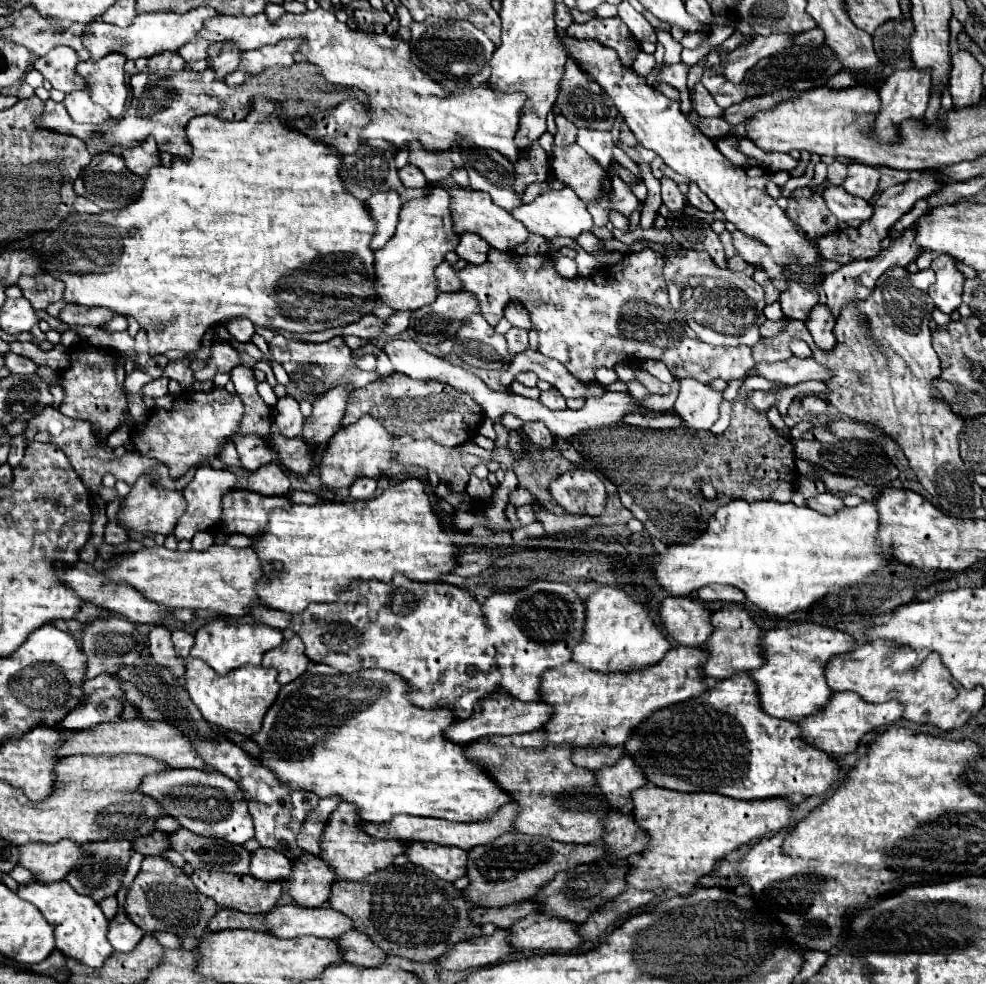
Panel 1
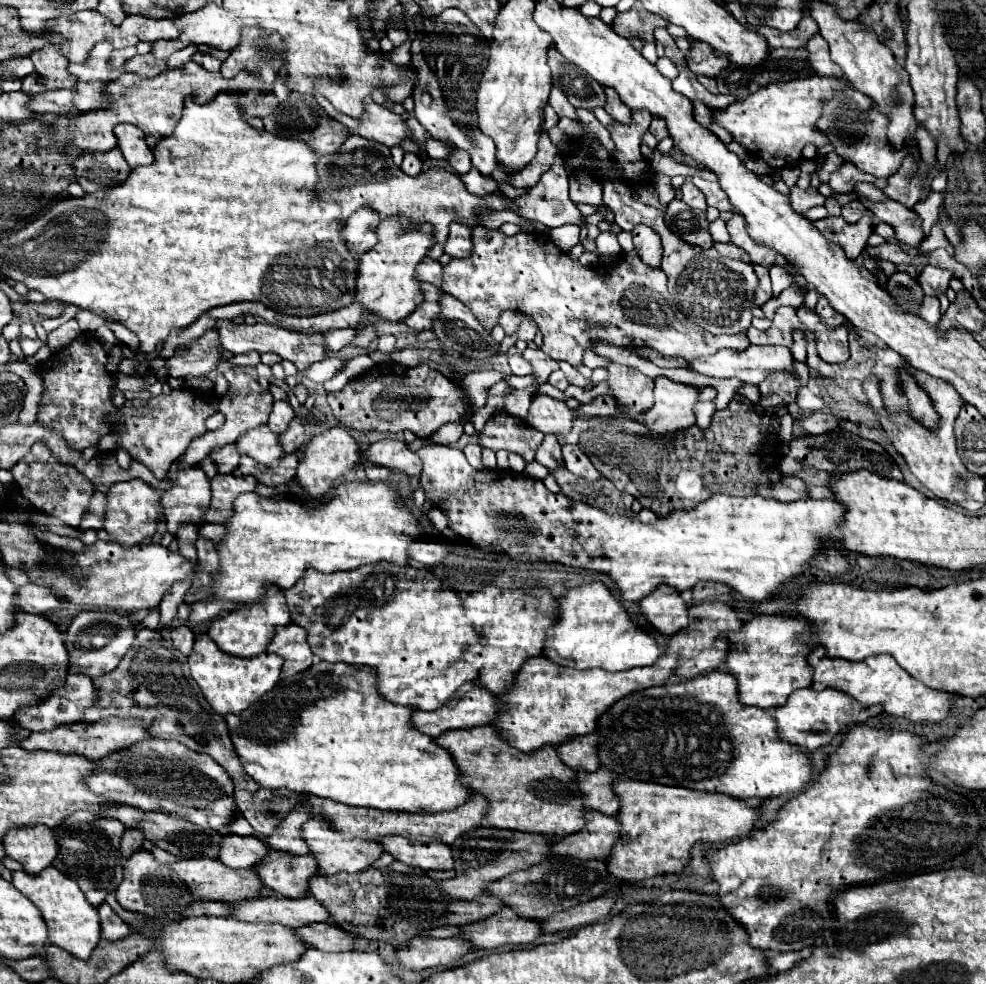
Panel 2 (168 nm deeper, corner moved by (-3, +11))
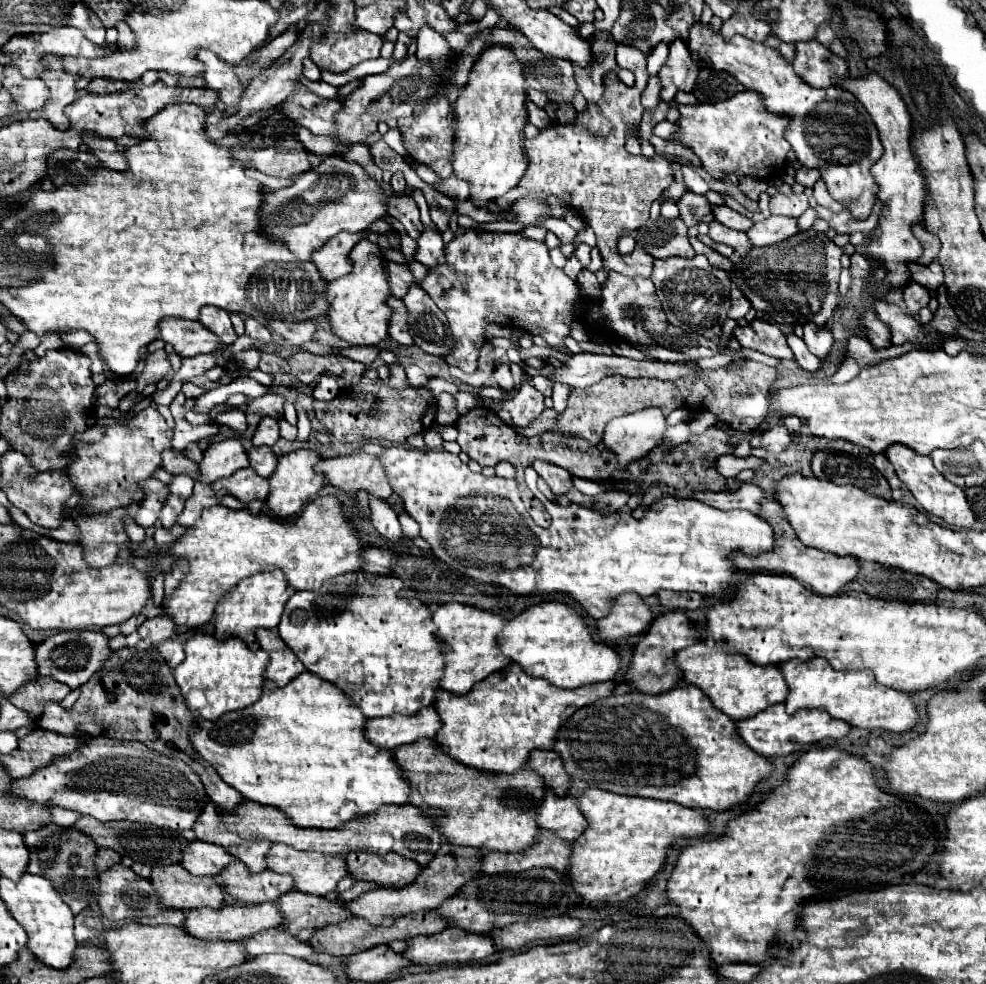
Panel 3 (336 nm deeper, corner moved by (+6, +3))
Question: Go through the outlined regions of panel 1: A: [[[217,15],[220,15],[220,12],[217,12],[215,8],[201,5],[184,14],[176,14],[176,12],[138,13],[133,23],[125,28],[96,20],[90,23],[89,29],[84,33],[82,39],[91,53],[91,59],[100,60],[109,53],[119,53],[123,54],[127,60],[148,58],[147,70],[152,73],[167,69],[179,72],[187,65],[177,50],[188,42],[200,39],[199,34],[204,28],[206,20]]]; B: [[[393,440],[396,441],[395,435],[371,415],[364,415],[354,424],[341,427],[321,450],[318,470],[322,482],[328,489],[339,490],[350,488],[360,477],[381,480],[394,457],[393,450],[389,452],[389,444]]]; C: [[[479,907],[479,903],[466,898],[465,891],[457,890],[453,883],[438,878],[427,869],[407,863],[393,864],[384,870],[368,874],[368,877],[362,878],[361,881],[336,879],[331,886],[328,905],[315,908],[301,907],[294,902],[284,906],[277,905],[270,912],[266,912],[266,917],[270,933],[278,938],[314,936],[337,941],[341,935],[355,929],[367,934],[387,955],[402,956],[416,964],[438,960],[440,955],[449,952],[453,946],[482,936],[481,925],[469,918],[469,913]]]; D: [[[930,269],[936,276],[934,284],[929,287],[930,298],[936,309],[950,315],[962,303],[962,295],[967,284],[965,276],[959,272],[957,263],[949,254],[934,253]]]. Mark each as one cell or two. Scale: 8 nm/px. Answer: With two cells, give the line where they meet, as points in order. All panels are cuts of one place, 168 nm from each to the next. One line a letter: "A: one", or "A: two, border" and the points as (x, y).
A: two, border (176, 53), (168, 50), (158, 53), (149, 59)
B: one
C: two, border (328, 905), (344, 913), (350, 919), (354, 928)
D: one

